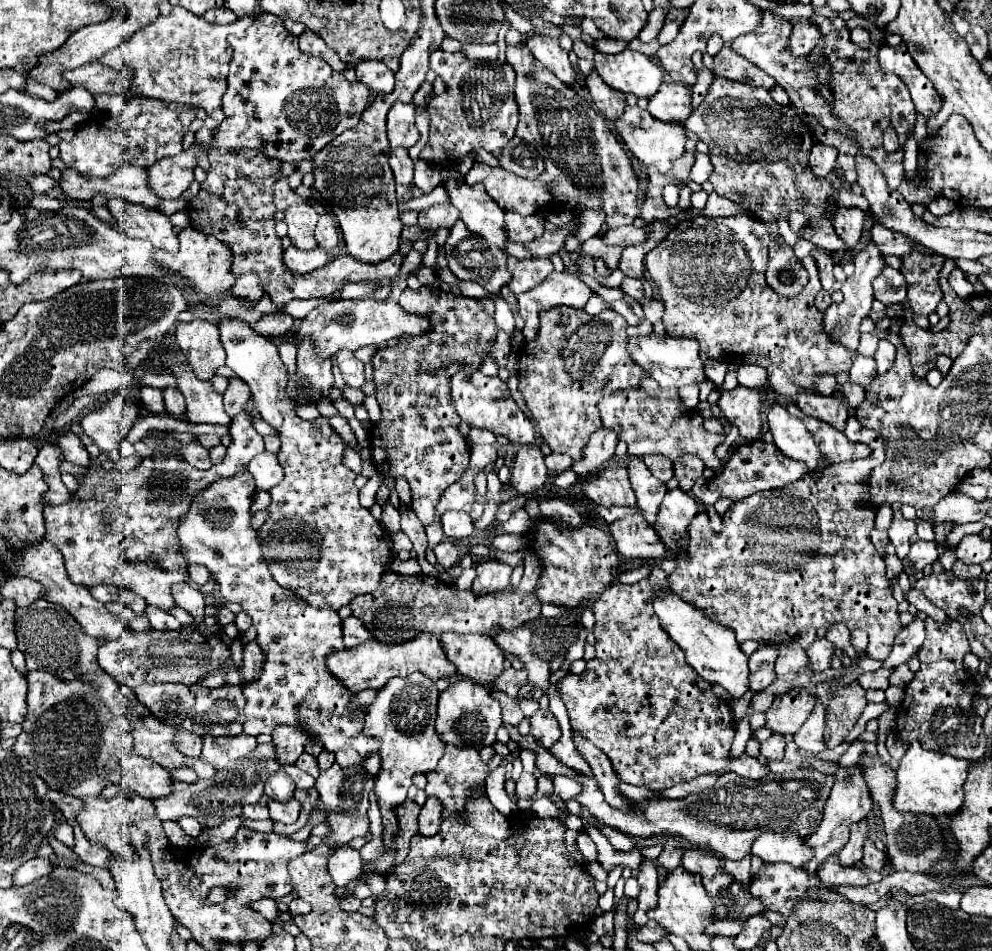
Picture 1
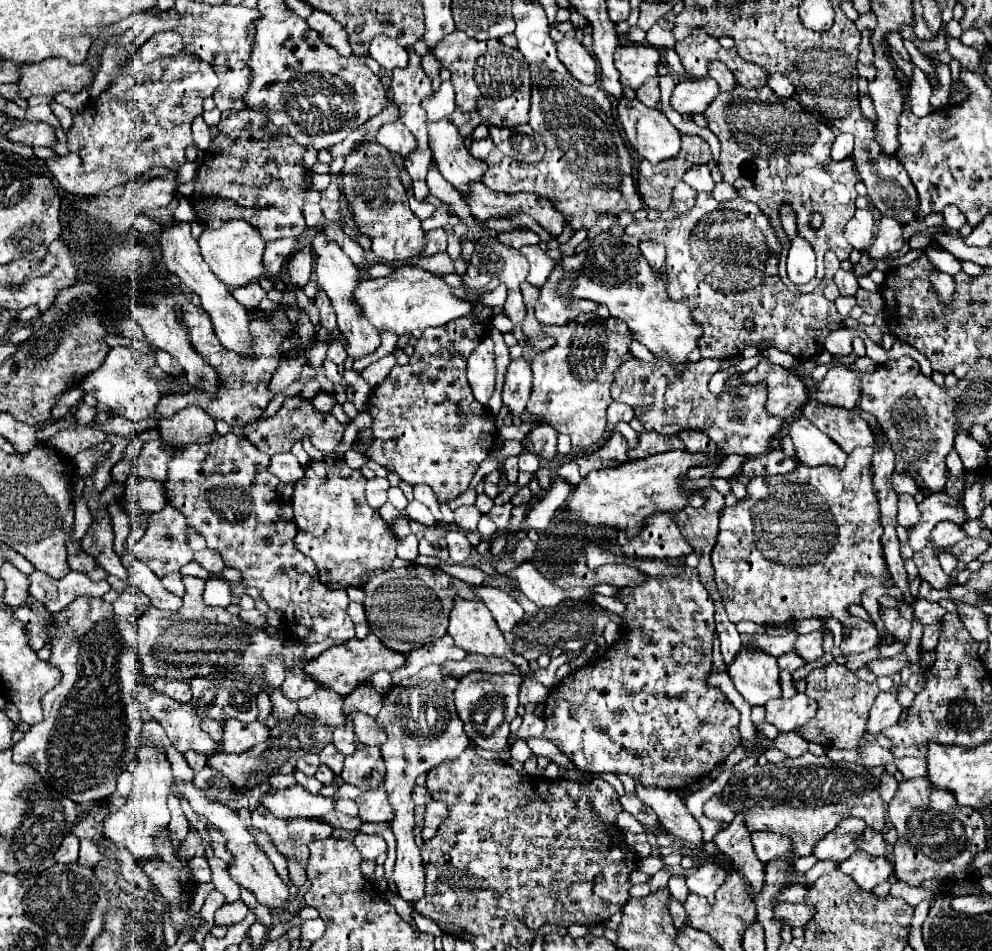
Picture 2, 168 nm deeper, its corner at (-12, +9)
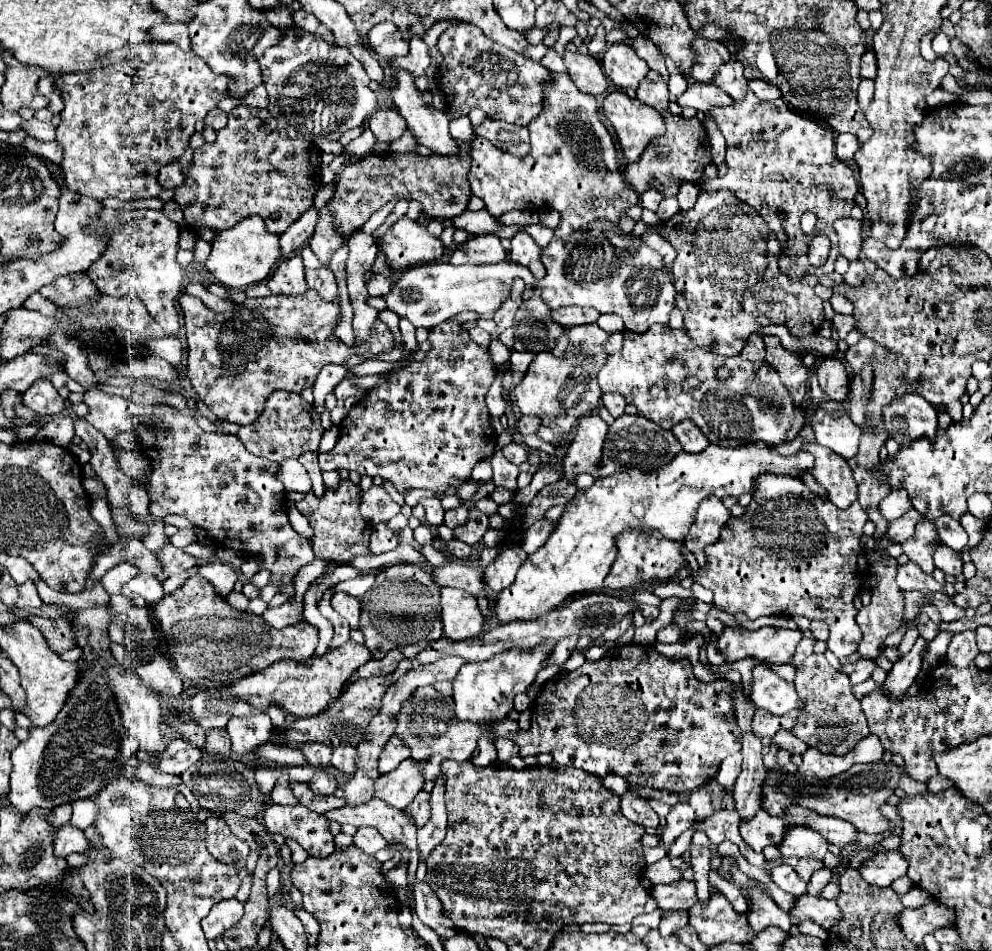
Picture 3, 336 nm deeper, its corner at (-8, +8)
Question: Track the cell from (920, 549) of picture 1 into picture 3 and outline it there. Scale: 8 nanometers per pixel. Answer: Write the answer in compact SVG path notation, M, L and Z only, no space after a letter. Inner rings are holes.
M943 516L943 518L935 520L935 528L937 528L939 540L943 544L951 546L953 550L957 550L961 554L969 550L969 538L967 538L967 532L963 530L963 526L959 524L959 520Z

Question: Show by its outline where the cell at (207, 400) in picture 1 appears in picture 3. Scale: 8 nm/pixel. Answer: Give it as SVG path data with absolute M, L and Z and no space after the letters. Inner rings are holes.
M105 208L101 218L111 225L111 242L107 254L99 258L87 276L99 288L101 294L121 298L131 290L137 292L139 300L145 304L149 316L169 334L179 332L179 312L177 298L183 284L183 268L177 264L177 238L179 226L169 220L163 212L152 209L112 210Z

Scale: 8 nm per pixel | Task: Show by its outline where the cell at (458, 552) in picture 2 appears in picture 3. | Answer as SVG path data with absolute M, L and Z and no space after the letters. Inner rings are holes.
M453 540L449 542L449 552L453 558L459 558L459 560L465 560L471 556L473 548L467 544L467 542L461 542L461 540Z

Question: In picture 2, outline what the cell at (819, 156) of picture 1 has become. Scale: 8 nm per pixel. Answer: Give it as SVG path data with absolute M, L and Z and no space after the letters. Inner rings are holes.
M841 133L833 143L831 157L835 161L843 161L843 159L851 157L851 153L853 153L853 137L851 137L851 133Z

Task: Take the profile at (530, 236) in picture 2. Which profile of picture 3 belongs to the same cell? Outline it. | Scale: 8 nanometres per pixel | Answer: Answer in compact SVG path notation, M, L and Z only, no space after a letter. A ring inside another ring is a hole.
M492 233L479 234L475 238L469 238L465 244L461 244L459 248L455 248L455 252L451 254L449 262L459 266L459 264L499 264L503 262L505 250L501 246L501 240L497 235Z

